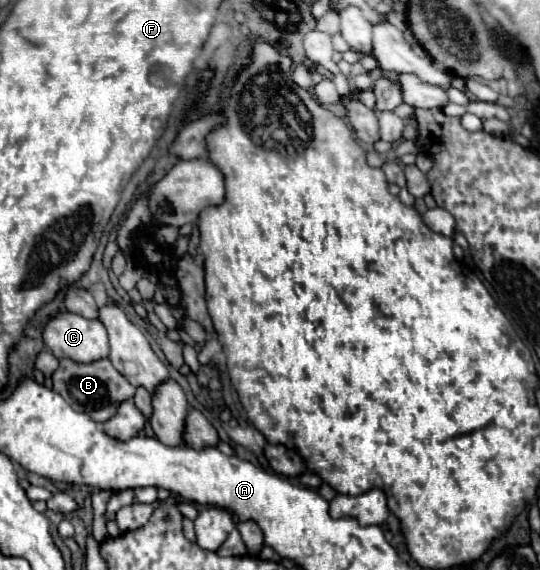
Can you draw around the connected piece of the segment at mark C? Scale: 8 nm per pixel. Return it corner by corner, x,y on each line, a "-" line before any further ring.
69,311
59,313
47,323
43,331
43,341
57,359
93,363
109,357
107,331
101,321
89,321

